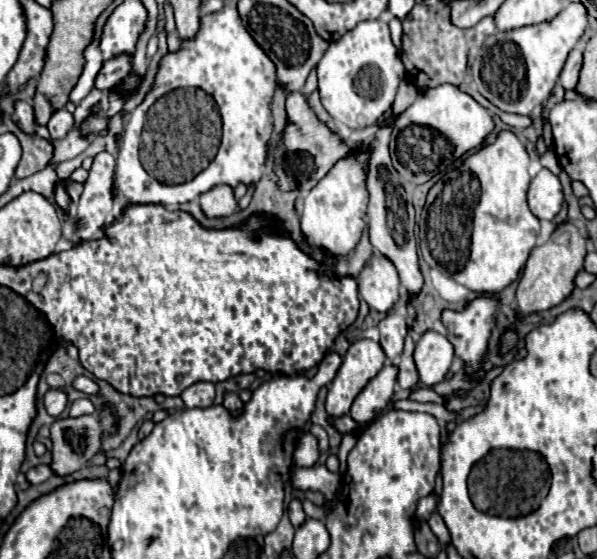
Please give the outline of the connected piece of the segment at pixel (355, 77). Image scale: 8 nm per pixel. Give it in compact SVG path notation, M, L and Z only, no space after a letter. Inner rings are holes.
M380 19L362 21L340 41L330 43L328 51L318 63L318 89L322 105L338 123L344 123L350 129L374 125L392 107L392 85L398 85L404 75L406 71L398 49L390 41L388 25ZM382 71L388 71L388 83L384 83Z

